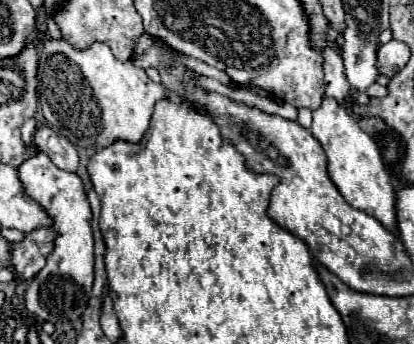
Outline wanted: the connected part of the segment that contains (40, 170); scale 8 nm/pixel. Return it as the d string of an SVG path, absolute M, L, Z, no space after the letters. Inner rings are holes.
M37 152L19 166L19 176L25 192L37 200L47 214L53 218L53 230L57 232L55 248L47 258L45 268L33 278L25 294L25 306L31 314L45 322L77 320L89 302L93 288L93 230L91 230L91 208L83 182L75 172L57 168L49 156Z

